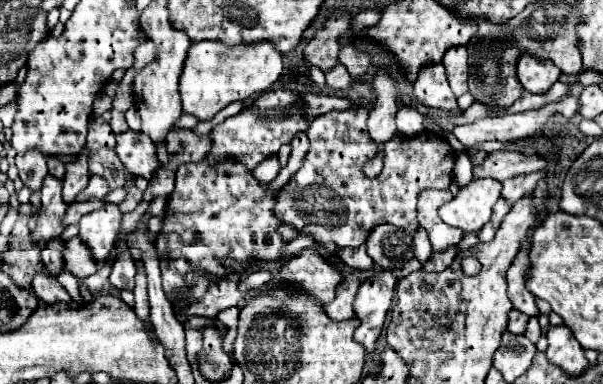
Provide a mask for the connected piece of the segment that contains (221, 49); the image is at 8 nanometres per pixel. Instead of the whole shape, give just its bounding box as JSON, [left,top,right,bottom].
[179,40,283,122]

